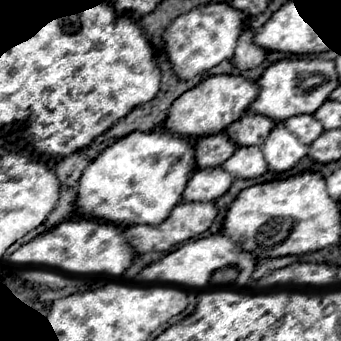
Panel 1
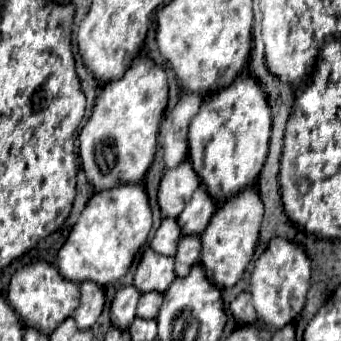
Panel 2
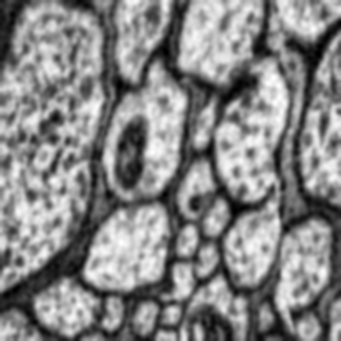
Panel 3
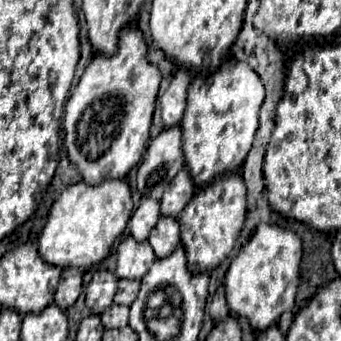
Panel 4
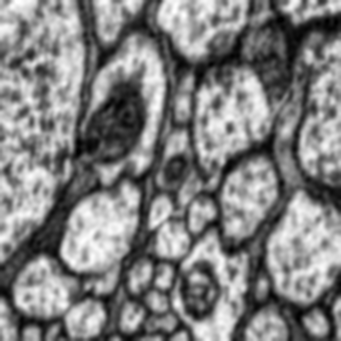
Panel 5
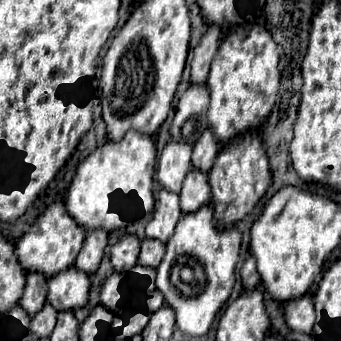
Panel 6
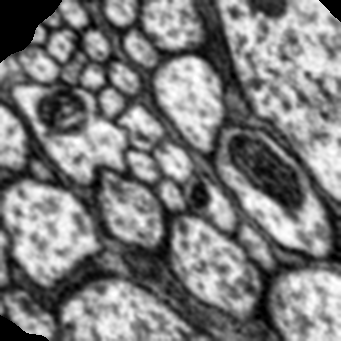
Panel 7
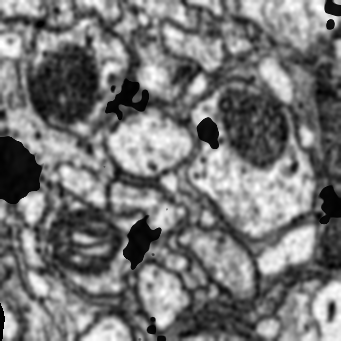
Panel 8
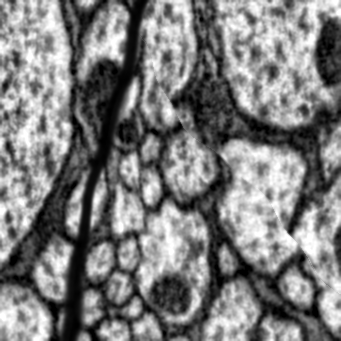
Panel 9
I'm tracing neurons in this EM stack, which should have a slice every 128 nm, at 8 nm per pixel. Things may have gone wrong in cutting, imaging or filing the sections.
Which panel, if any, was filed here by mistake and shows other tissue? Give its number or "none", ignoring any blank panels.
8

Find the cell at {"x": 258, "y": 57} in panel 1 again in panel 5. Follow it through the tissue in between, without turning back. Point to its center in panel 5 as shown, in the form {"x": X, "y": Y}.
{"x": 263, "y": 287}

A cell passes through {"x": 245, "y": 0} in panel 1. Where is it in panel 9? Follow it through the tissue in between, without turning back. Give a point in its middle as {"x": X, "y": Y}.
{"x": 296, "y": 286}

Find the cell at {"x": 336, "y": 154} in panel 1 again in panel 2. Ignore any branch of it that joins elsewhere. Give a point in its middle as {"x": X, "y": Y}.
{"x": 124, "y": 305}

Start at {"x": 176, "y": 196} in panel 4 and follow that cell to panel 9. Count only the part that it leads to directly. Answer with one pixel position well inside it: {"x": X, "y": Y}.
{"x": 150, "y": 151}

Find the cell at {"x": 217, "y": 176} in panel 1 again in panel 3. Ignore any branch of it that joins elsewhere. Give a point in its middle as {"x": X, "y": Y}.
{"x": 198, "y": 189}

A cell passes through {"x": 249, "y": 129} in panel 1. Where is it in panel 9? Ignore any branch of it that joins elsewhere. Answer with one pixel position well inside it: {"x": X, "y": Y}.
{"x": 153, "y": 189}

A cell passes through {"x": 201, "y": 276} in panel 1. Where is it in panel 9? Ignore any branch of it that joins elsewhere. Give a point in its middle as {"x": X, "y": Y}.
{"x": 119, "y": 51}

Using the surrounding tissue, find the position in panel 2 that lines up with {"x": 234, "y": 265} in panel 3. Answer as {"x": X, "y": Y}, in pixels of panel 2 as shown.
{"x": 212, "y": 249}

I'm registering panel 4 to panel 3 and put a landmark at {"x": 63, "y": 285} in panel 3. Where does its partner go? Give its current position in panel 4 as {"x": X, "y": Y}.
{"x": 21, "y": 265}

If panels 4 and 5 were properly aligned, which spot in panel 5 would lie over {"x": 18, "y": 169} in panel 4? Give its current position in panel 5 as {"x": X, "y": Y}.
{"x": 32, "y": 188}

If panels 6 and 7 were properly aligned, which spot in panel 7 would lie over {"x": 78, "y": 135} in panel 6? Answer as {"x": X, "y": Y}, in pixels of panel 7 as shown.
{"x": 240, "y": 91}

